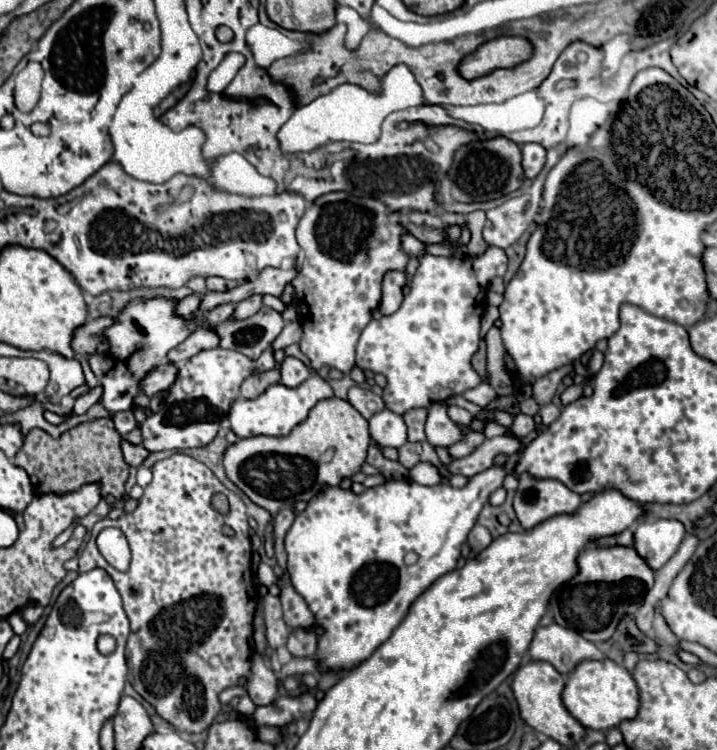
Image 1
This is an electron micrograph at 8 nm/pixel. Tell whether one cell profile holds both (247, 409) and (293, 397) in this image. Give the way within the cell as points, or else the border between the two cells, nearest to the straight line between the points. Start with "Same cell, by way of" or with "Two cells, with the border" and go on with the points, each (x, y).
Same cell, by way of (254, 416), (286, 394)

